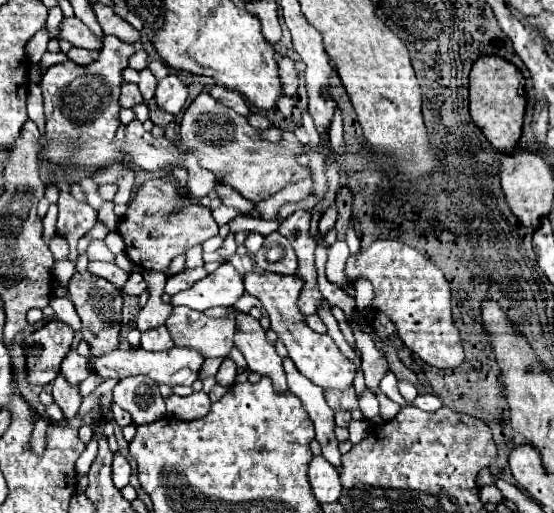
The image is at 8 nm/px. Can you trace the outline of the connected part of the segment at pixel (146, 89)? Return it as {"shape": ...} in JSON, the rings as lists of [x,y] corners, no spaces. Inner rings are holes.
{"shape":[[[142,69],[140,71],[138,87],[140,87],[140,93],[142,93],[144,101],[148,103],[154,97],[154,89],[156,89],[156,77],[150,73],[150,69]]]}

